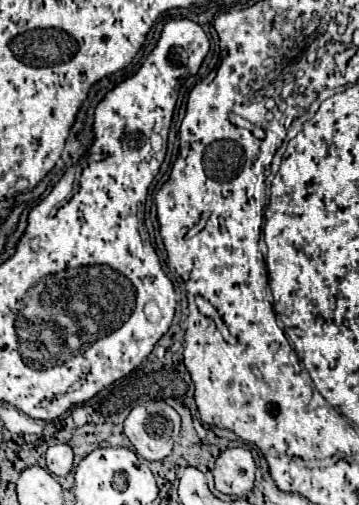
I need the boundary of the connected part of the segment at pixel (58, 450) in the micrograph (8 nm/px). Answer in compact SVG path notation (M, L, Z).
M68 444L50 446L46 452L48 470L56 476L66 476L72 470L72 462L74 462L74 454L72 454L72 448Z

